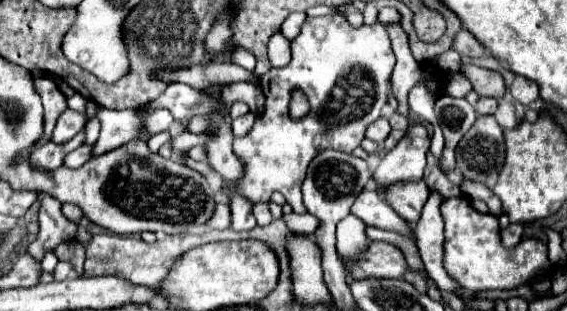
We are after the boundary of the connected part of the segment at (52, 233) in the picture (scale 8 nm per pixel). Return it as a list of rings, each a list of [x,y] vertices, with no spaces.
[[[40,193],[40,205],[42,205],[40,215],[38,215],[40,233],[38,233],[38,239],[28,245],[28,253],[34,259],[42,261],[44,253],[52,251],[58,243],[74,239],[78,227],[74,223],[68,223],[68,219],[64,219],[64,215],[60,211],[62,205],[54,197]]]

